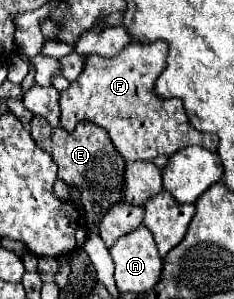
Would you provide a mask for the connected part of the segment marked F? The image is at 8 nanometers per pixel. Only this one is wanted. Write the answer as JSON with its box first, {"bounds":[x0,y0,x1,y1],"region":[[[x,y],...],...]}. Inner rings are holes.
{"bounds":[59,42,217,162],"region":[[[129,42],[123,52],[113,58],[101,58],[97,54],[85,56],[83,72],[71,86],[59,92],[61,126],[73,132],[75,122],[87,120],[105,128],[113,140],[113,146],[127,162],[153,160],[157,156],[173,156],[185,146],[199,144],[211,152],[217,150],[217,136],[195,130],[185,114],[179,98],[161,100],[153,94],[153,84],[167,64],[167,42],[153,44]]]}

